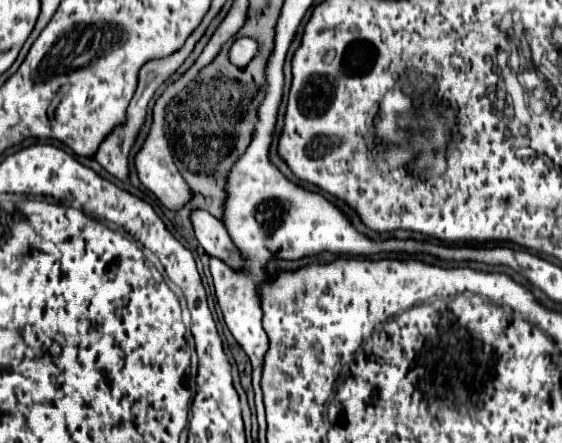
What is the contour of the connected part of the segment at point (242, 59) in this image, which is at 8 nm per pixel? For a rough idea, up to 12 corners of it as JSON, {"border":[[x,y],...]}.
{"border":[[241,37],[233,43],[229,59],[245,67],[257,53],[259,41]]}

